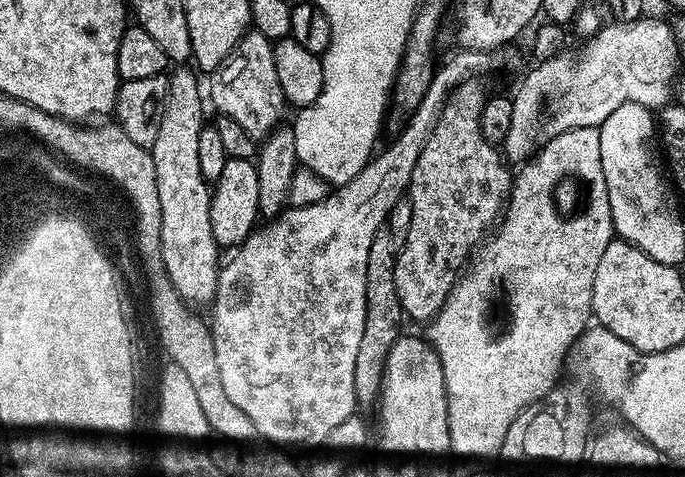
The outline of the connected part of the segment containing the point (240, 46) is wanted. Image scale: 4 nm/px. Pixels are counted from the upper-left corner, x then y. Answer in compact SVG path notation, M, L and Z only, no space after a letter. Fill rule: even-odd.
M255 30L245 32L244 37L230 50L230 54L210 74L206 92L210 104L219 115L234 118L246 134L257 142L263 141L275 128L281 127L286 109L282 94L282 82L278 82L278 69L274 66L274 44ZM209 92L209 93L208 93ZM212 95L212 100L211 96Z

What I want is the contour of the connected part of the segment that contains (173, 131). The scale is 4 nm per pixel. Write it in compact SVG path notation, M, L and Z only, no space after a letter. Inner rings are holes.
M191 67L177 68L180 69L168 76L166 110L162 114L162 126L158 126L158 138L154 138L150 149L154 178L158 178L158 206L162 209L159 263L183 300L193 306L208 306L216 296L222 249L210 228L210 184L198 163L198 138L202 138L202 130L206 127L206 100L202 95L201 77Z

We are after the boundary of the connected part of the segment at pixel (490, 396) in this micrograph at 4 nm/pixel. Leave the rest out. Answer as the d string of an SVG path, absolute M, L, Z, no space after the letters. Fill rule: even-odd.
M575 128L553 136L515 173L510 199L498 227L479 245L460 279L450 290L442 310L427 325L426 339L440 356L444 367L450 442L457 457L469 456L472 460L499 457L510 422L514 422L522 410L556 387L565 371L566 357L572 345L593 319L594 270L598 270L602 253L606 246L610 246L612 239L614 229L610 194L606 194L606 178L602 175L599 128ZM568 177L575 178L582 189L582 207L571 215L564 215L556 208L555 188L560 180ZM496 268L500 268L504 284L512 288L512 312L516 312L516 324L512 326L511 336L489 340L480 309L489 305L488 280L496 276Z

